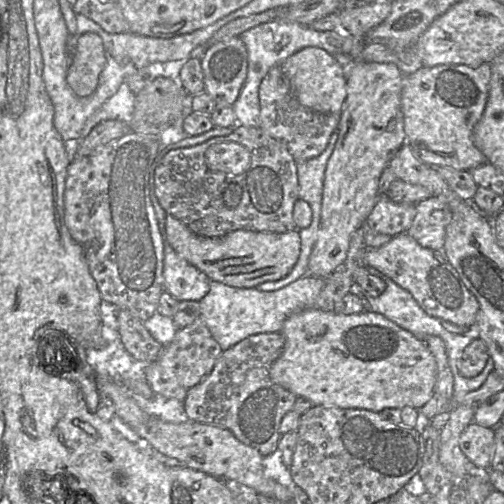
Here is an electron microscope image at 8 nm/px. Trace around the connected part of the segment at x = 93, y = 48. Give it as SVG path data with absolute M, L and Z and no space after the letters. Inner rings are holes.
M95 33L77 37L67 72L67 83L79 97L91 95L97 88L99 77L106 65L103 41Z

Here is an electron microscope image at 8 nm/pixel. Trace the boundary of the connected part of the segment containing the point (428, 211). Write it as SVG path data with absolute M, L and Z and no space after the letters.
M432 196L416 205L417 213L408 235L421 246L434 251L444 252L446 227L452 213L444 198Z

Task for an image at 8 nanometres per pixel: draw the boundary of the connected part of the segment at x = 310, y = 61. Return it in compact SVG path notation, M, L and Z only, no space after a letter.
M307 47L288 57L281 69L300 104L320 113L342 113L347 98L347 79L333 55L321 48Z

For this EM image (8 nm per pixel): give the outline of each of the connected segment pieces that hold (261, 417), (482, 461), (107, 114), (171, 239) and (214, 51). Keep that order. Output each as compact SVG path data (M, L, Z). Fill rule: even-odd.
M281 332L252 335L222 352L212 371L191 388L184 400L190 420L229 430L262 456L277 450L283 417L293 410L296 396L270 378L270 368L284 350Z
M471 422L461 433L459 446L477 470L490 470L494 448L494 428Z
M126 80L120 85L118 91L87 119L82 131L82 138L97 124L105 120L120 120L130 125L134 113L134 103L135 94Z
M169 214L165 220L165 239L181 258L204 273L210 281L235 288L256 288L264 282L284 278L297 263L301 251L298 230L271 233L241 229L209 238L196 235Z
M240 37L210 46L201 58L205 91L216 104L233 105L248 71L248 51Z

